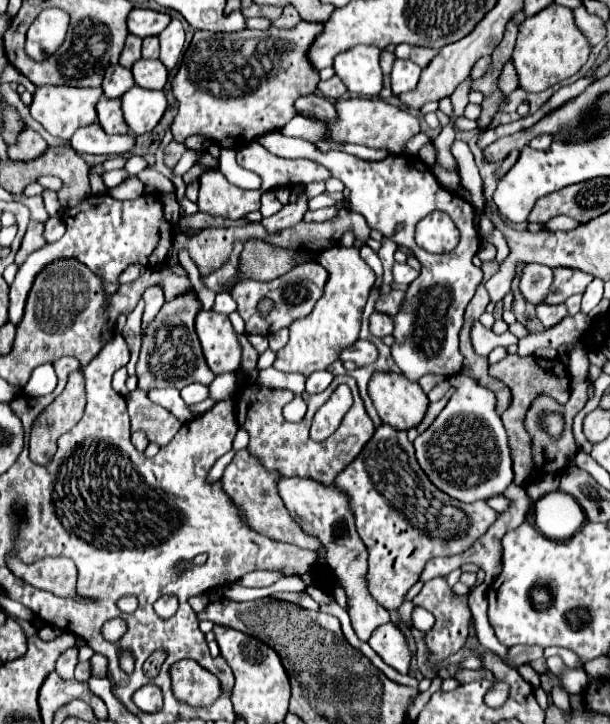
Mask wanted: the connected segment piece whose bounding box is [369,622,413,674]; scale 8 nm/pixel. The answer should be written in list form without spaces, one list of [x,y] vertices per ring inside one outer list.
[[[383,624],[375,630],[375,634],[371,634],[369,638],[369,646],[389,664],[393,666],[397,672],[407,674],[409,664],[411,664],[411,650],[405,642],[403,632],[393,624]]]

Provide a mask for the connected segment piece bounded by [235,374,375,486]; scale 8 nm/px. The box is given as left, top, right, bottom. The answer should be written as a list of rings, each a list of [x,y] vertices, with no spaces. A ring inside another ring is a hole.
[[[345,374],[345,376],[335,376],[333,382],[329,384],[327,390],[319,392],[319,394],[301,394],[305,404],[307,404],[307,414],[301,422],[293,424],[287,422],[283,418],[283,406],[287,402],[291,402],[295,398],[295,394],[291,390],[277,390],[277,388],[267,388],[263,384],[241,384],[239,390],[235,392],[235,416],[237,416],[237,424],[239,428],[247,430],[249,434],[249,444],[247,450],[251,452],[253,458],[259,460],[259,464],[263,468],[267,468],[269,472],[277,472],[283,478],[291,478],[291,476],[299,476],[299,478],[309,478],[315,482],[321,482],[325,486],[329,486],[333,482],[333,478],[347,468],[355,456],[363,450],[363,446],[369,442],[369,438],[375,432],[375,426],[369,418],[369,414],[365,412],[363,400],[357,392],[357,384],[355,380]],[[339,384],[347,384],[353,392],[353,406],[349,408],[349,412],[345,414],[341,426],[337,428],[335,434],[331,434],[331,438],[323,440],[323,442],[313,442],[309,438],[309,428],[311,428],[311,420],[313,414],[329,400],[329,394],[339,386]]]

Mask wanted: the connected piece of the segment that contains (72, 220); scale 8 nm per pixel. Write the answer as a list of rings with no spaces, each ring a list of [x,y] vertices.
[[[109,194],[87,196],[77,206],[67,206],[61,214],[63,224],[67,226],[65,236],[55,242],[33,252],[25,264],[19,268],[11,290],[9,290],[9,322],[19,324],[23,318],[27,294],[37,278],[49,262],[75,258],[83,262],[93,274],[97,274],[105,288],[117,288],[117,278],[129,264],[143,264],[147,268],[155,268],[167,260],[167,248],[173,244],[173,228],[163,218],[163,206],[157,200],[157,194],[143,194],[137,200],[119,202]]]

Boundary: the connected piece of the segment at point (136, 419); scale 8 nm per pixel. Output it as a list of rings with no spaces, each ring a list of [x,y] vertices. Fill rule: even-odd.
[[[133,390],[125,396],[125,400],[131,416],[131,432],[143,430],[147,438],[159,446],[171,442],[171,438],[179,432],[181,422],[165,408],[153,404],[145,390]]]

